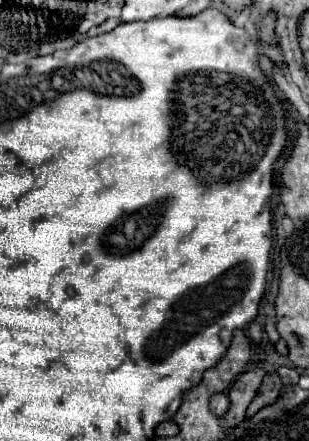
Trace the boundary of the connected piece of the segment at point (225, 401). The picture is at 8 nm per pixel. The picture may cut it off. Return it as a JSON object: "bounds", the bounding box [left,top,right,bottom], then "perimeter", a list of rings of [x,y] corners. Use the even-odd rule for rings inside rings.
{"bounds":[209,394,229,416],"perimeter":[[[213,394],[209,398],[209,408],[211,408],[213,414],[221,416],[221,414],[225,414],[229,410],[229,398],[225,394]]]}

